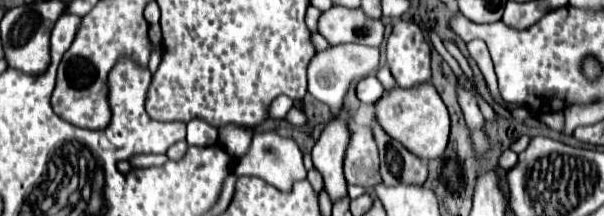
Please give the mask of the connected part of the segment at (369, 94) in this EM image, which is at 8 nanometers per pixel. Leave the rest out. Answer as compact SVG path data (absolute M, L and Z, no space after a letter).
M374 75L364 77L364 79L358 81L358 85L356 85L356 97L358 97L362 103L376 103L382 95L384 95L384 87L380 85L380 81L378 81Z

